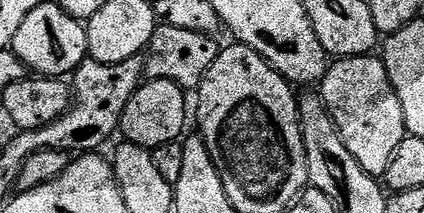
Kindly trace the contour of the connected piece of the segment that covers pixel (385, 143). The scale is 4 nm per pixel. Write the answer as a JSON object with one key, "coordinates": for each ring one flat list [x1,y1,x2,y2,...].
{"coordinates":[[379,55,351,56,340,58,329,67,323,80,319,81,318,92,327,109,332,114,332,121,340,132,342,142,350,154,360,163,371,176,380,178,387,172,398,146,402,146,406,129,404,127,404,115,402,114,402,102,396,91,392,89,392,83,388,77,388,71,383,59]]}

